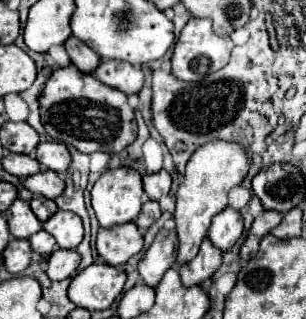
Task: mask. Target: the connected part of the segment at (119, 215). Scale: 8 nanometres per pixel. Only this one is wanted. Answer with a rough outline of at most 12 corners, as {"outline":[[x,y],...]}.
{"outline":[[108,169],[92,187],[102,227],[134,221],[142,175]]}

